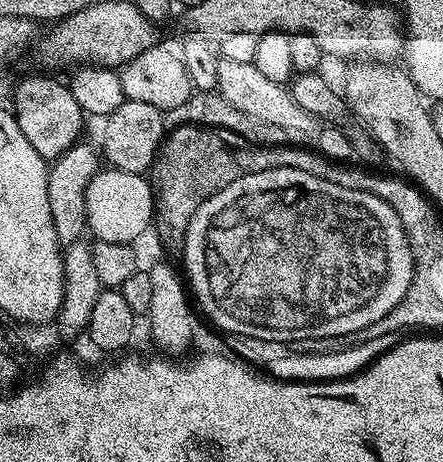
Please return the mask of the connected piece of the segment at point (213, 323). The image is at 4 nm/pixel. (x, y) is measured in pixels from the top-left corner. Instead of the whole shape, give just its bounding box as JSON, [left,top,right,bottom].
[181,167,417,345]

